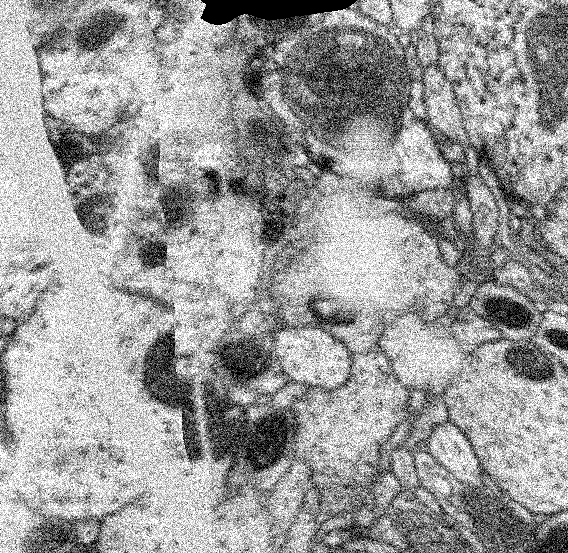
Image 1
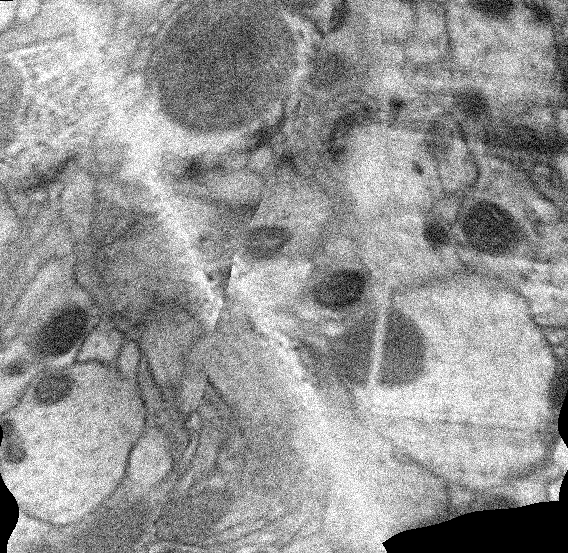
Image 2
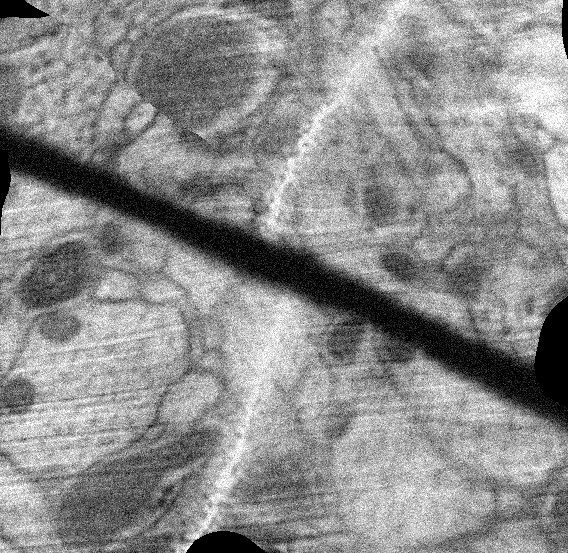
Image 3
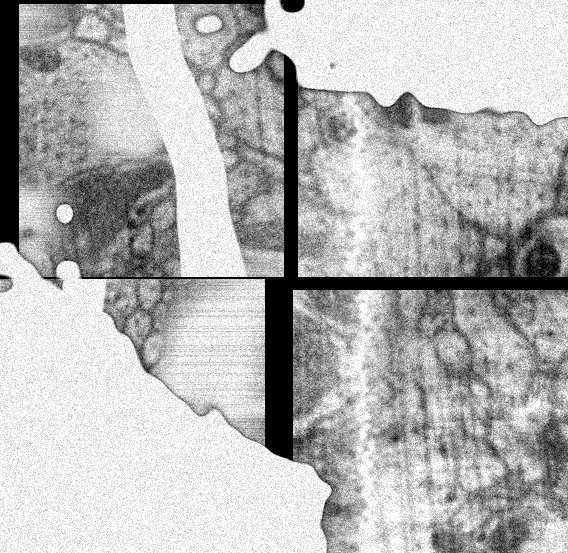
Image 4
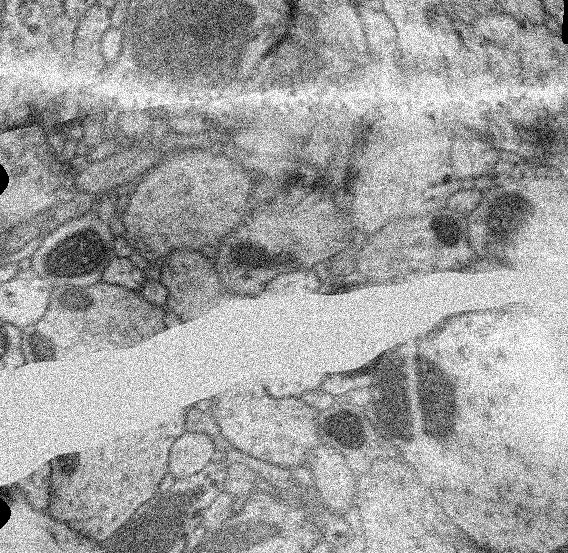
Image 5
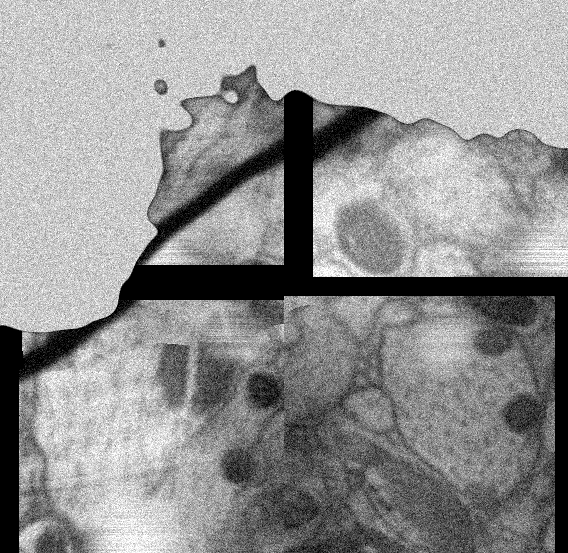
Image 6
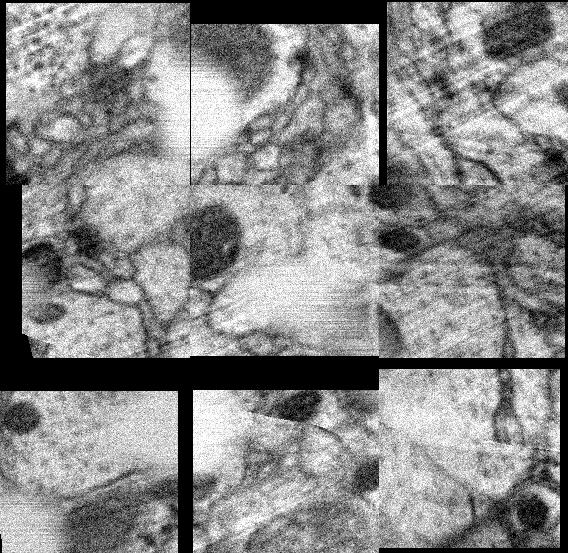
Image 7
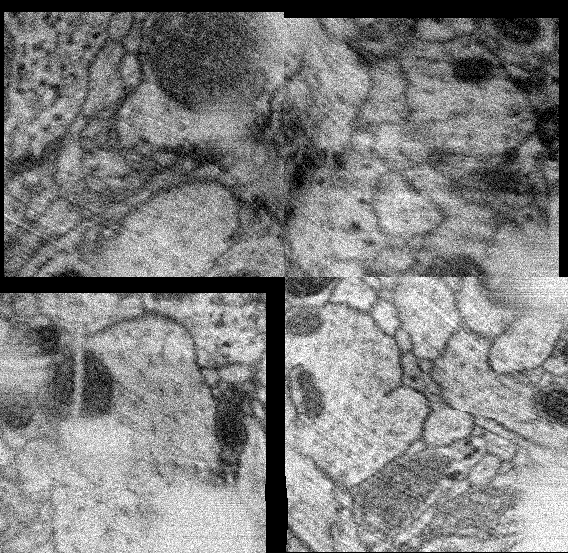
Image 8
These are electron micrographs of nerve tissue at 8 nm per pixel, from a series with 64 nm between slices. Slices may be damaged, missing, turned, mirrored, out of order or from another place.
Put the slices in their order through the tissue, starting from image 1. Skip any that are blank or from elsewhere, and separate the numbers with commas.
1, 2, 8, 5, 4, 3, 6, 7

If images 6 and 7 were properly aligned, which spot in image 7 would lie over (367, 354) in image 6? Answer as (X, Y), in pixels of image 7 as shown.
(159, 340)

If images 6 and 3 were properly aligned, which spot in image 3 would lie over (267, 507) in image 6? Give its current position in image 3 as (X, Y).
(301, 473)

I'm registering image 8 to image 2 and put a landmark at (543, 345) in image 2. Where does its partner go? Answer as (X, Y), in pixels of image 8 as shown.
(202, 386)

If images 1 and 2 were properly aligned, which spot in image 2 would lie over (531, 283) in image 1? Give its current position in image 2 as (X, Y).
(35, 290)

